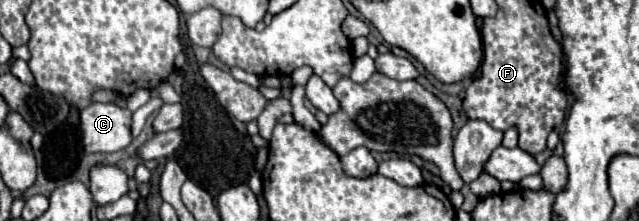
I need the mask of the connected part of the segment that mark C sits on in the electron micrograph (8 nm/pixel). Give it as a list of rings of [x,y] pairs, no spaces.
[[[92,102],[80,112],[82,148],[86,154],[92,152],[116,152],[132,142],[130,136],[132,114],[116,104]]]

